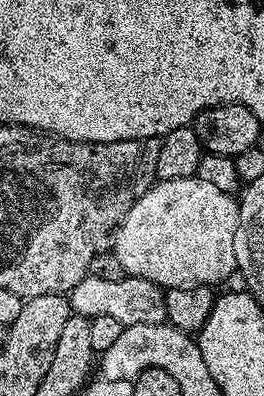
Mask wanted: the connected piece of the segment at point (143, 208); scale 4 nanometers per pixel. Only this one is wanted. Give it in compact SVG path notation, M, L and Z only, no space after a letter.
M165 178L149 185L140 199L133 201L114 231L114 253L125 275L145 278L158 287L211 286L224 282L238 267L234 256L234 232L240 219L240 203L233 195L206 184L201 178Z

